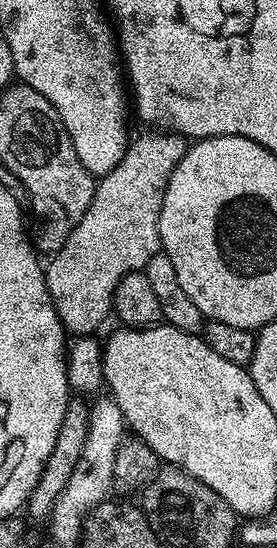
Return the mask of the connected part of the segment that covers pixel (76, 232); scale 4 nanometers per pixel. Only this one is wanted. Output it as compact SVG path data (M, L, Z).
M152 130L149 136L140 136L131 141L128 149L125 150L124 156L118 162L118 166L114 166L114 170L110 170L105 176L99 177L96 181L96 189L94 190L94 198L90 202L90 206L86 210L86 214L82 214L82 218L78 218L78 222L74 226L74 230L70 230L70 236L66 238L66 242L62 242L62 246L57 252L51 253L50 259L47 261L44 270L44 281L48 287L48 293L52 299L54 310L58 314L58 318L62 322L65 333L71 334L73 337L91 336L97 330L96 327L103 322L112 312L112 299L114 298L114 290L118 290L118 282L122 282L122 278L126 278L126 274L143 270L146 262L150 262L150 258L154 258L156 252L161 251L160 231L158 230L158 218L162 210L162 198L166 198L166 186L170 182L170 174L174 170L174 166L178 166L178 162L184 157L186 151L185 137L179 134L168 134L172 136L163 136L163 131Z

